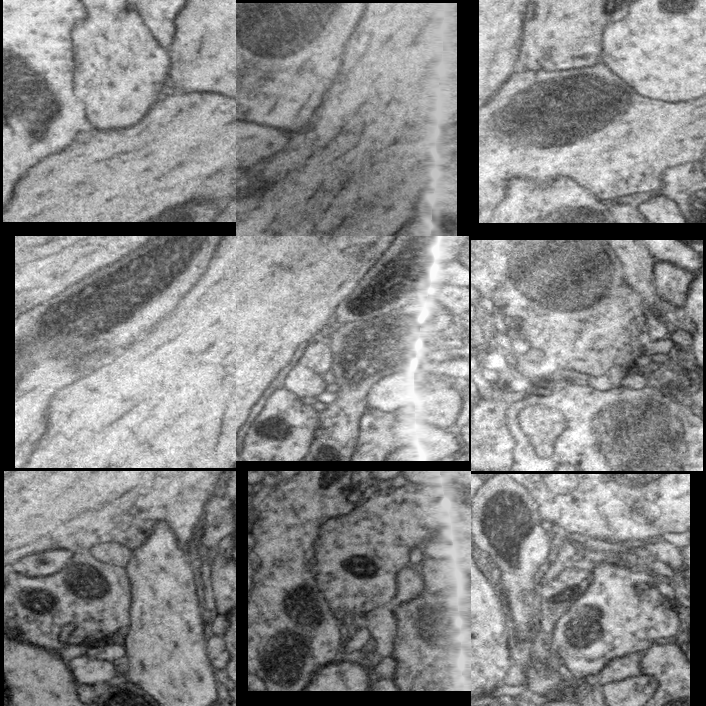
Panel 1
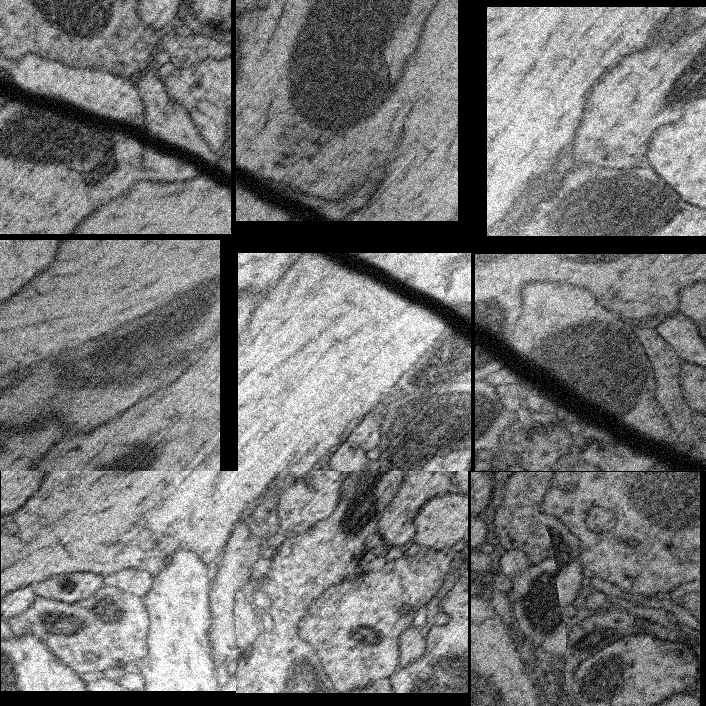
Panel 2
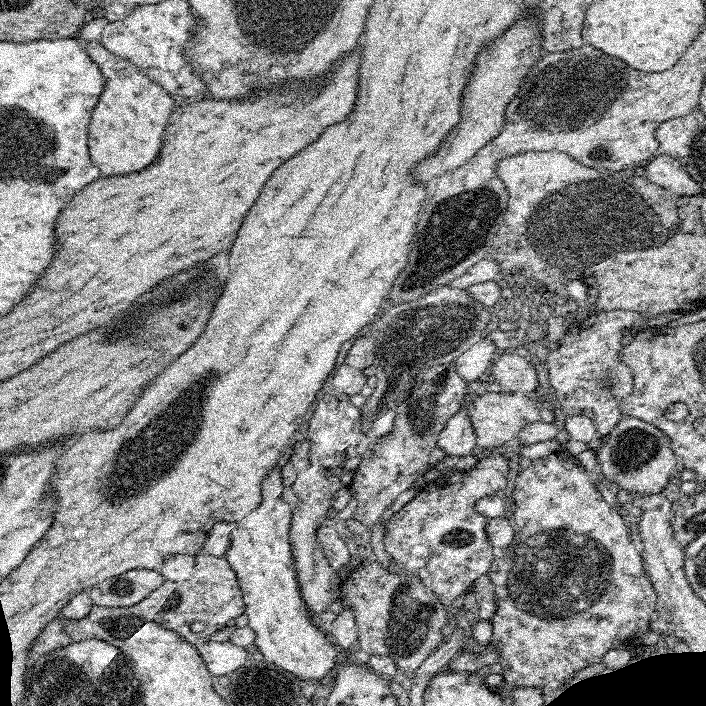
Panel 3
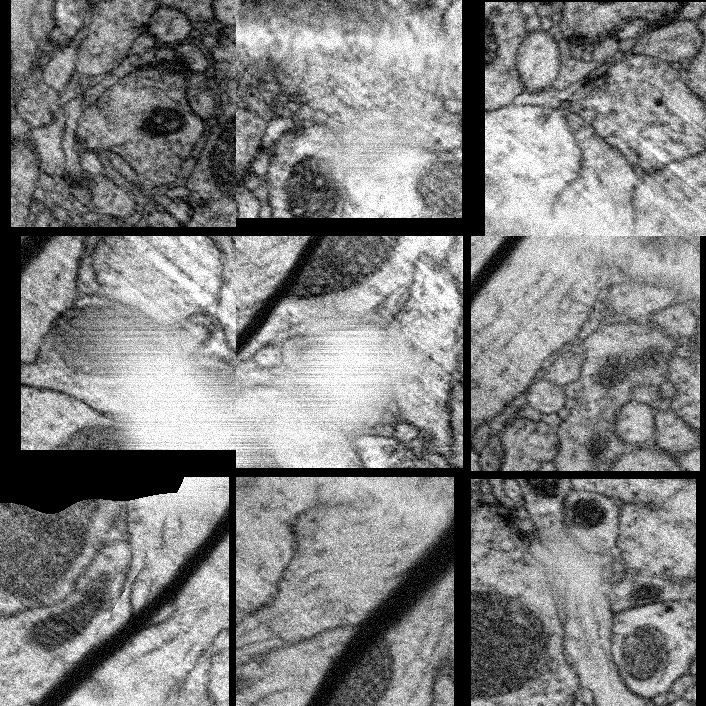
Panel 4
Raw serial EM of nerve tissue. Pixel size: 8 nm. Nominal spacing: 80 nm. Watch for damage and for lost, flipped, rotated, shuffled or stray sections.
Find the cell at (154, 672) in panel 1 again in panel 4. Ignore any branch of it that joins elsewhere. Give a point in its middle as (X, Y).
(419, 355)

